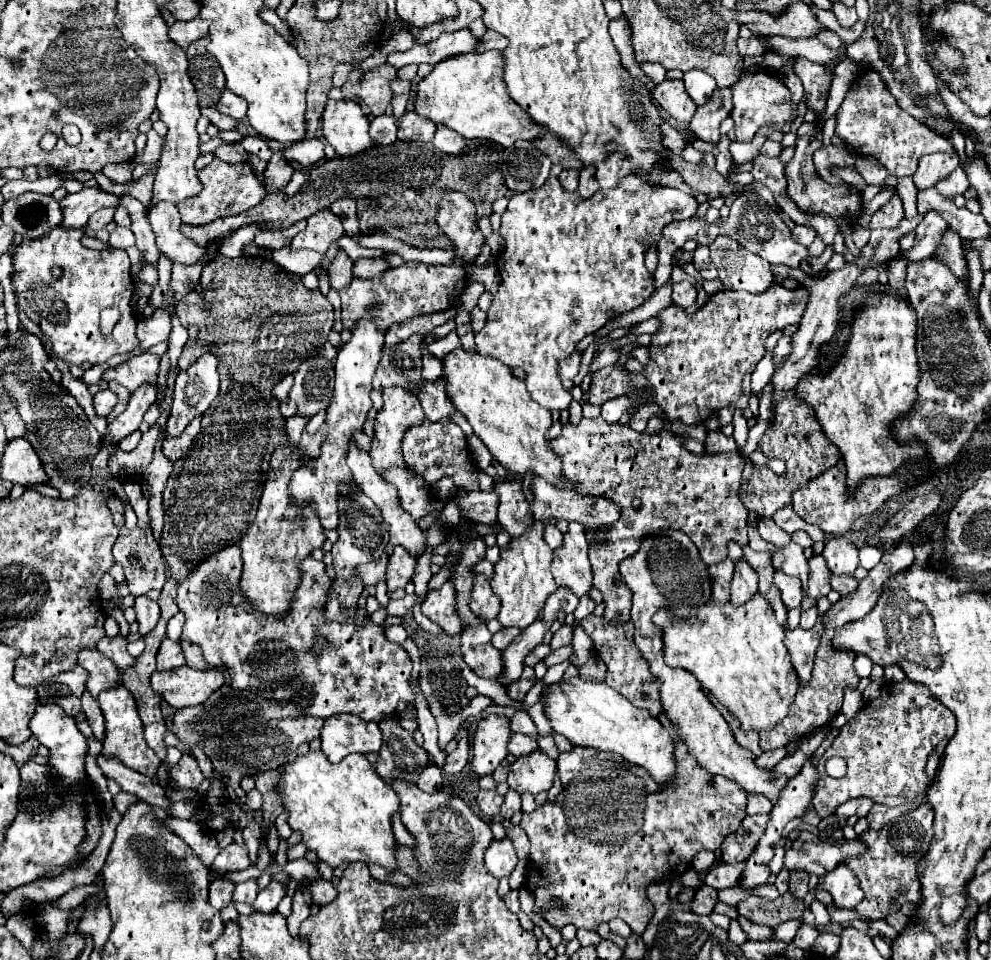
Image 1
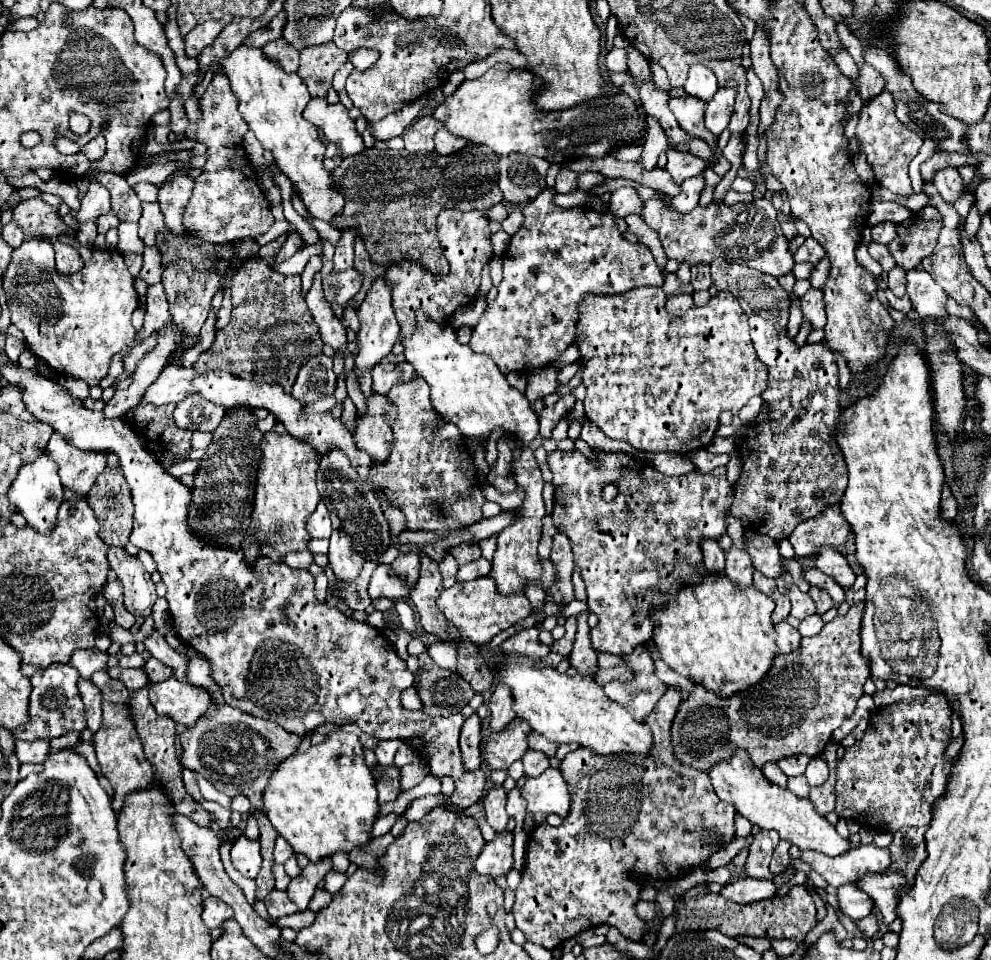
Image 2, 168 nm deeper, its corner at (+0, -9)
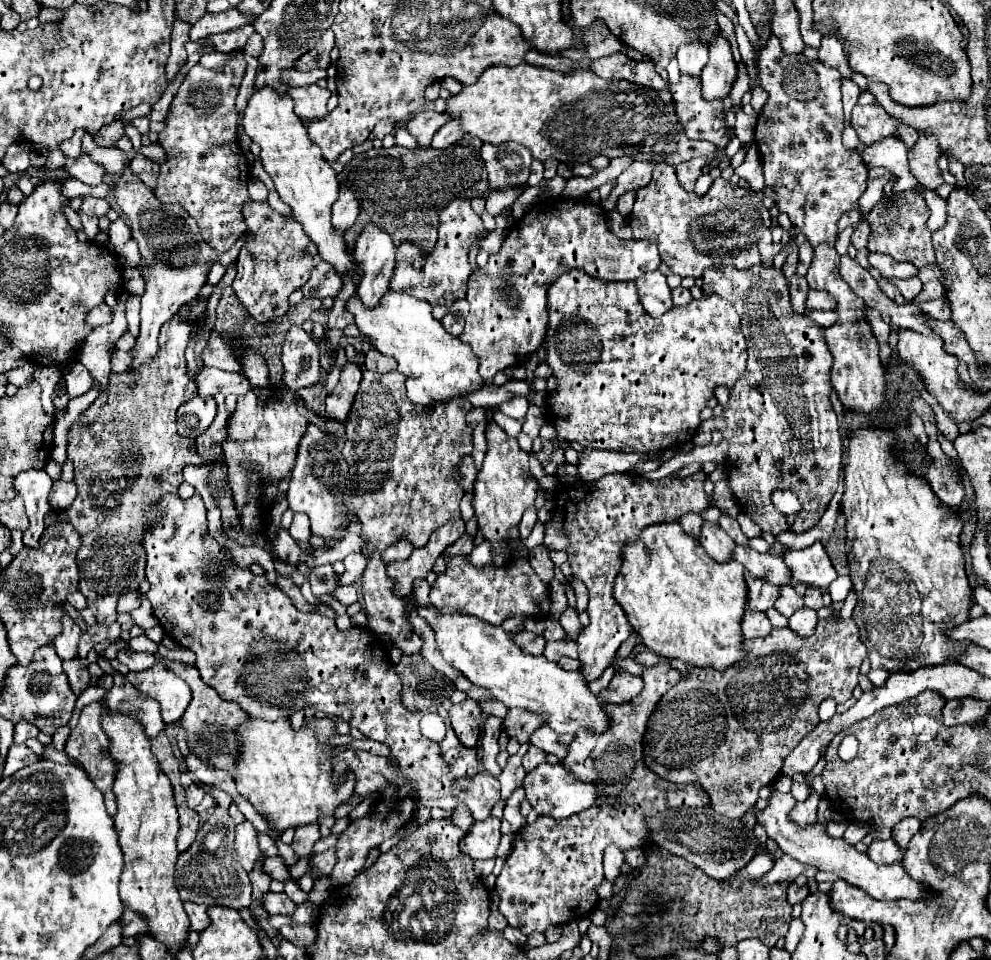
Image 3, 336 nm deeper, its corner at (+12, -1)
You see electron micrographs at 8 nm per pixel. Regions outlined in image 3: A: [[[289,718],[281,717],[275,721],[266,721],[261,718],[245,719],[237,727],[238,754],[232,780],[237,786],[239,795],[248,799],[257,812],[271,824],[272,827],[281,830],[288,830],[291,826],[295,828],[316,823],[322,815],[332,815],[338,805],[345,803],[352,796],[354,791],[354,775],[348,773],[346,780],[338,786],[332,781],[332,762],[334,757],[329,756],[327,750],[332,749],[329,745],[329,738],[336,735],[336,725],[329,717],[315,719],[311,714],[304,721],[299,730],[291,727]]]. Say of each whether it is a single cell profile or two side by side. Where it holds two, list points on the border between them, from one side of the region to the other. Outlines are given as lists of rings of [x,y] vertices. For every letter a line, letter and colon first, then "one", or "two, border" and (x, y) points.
A: one

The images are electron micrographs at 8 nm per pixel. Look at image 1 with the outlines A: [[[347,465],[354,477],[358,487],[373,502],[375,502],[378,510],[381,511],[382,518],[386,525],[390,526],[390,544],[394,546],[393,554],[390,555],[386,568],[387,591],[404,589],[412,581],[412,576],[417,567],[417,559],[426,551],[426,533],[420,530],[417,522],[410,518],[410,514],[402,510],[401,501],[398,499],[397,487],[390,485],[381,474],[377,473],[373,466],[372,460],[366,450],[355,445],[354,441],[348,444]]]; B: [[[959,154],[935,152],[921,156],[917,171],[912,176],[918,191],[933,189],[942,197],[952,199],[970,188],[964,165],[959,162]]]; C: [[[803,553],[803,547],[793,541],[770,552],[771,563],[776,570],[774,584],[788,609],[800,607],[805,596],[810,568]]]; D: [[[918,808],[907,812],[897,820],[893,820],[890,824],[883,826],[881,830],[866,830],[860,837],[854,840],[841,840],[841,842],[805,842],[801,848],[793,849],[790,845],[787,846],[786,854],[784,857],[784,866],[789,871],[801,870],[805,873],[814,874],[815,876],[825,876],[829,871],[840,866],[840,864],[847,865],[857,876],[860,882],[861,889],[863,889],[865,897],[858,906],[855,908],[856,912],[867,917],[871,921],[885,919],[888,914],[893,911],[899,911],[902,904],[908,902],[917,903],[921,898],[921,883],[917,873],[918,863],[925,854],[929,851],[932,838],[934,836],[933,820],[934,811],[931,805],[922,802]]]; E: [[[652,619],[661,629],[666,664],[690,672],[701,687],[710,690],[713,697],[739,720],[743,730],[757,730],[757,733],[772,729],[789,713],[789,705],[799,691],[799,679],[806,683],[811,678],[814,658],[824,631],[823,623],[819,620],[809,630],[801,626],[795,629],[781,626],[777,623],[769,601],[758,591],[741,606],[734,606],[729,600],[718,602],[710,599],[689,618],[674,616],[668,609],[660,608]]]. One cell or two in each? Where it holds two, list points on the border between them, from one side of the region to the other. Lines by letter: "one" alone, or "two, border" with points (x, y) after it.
A: two, border (394, 546), (402, 545), (416, 559)
B: two, border (960, 165), (942, 178), (935, 186)
C: two, border (776, 571), (780, 570), (796, 576), (800, 580), (804, 592)
D: two, border (860, 837), (865, 842), (867, 850), (860, 855), (850, 857), (844, 863)
E: two, border (784, 626), (783, 643), (789, 654), (793, 669), (799, 678)

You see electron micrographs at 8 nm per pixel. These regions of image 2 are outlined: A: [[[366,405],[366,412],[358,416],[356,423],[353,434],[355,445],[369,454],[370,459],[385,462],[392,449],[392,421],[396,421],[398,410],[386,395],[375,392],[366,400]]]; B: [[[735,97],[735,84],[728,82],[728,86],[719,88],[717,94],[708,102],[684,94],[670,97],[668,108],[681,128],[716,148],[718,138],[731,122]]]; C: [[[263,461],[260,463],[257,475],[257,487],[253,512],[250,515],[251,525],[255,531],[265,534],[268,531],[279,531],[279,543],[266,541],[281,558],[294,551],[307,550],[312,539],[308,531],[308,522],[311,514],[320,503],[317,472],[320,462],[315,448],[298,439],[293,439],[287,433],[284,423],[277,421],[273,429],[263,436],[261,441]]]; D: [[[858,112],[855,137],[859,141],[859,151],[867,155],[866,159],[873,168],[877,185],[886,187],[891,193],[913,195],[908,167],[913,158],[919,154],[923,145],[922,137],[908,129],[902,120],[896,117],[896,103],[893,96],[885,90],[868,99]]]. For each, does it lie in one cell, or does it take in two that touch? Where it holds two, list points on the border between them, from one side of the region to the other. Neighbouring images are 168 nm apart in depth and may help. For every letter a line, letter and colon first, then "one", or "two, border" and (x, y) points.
A: one
B: two, border (706, 102), (703, 123), (717, 138)
C: one
D: one

